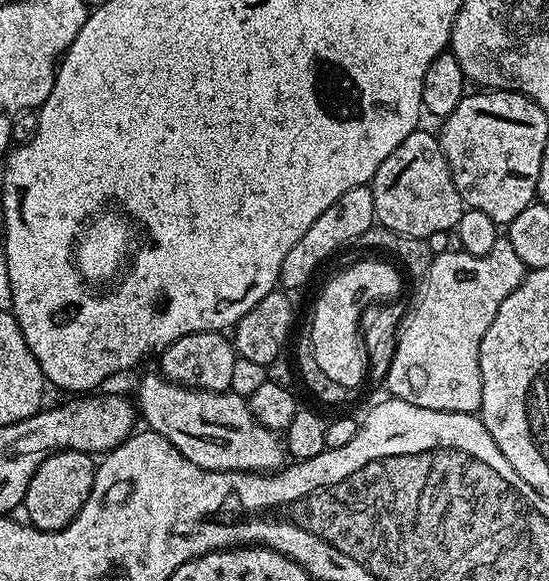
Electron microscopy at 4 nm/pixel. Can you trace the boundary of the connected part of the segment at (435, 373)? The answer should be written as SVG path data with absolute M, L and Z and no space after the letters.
M499 238L488 254L477 256L461 250L449 250L435 255L424 277L423 284L426 285L422 288L422 297L415 308L409 309L401 325L395 356L384 379L384 386L390 391L387 393L393 399L412 402L412 406L420 406L424 410L477 413L482 407L480 338L484 338L484 330L492 326L496 310L500 310L500 302L504 302L504 298L520 286L527 271L526 264L520 262L516 250L512 250L509 238Z

